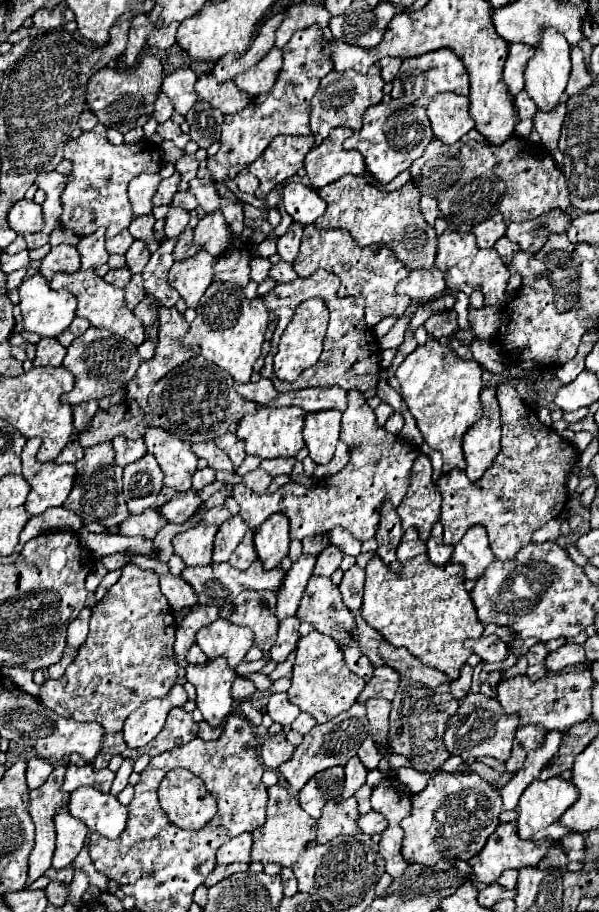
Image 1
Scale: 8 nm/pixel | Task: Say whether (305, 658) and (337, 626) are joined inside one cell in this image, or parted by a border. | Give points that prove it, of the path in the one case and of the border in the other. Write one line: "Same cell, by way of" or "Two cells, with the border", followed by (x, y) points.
Two cells, with the border (315, 629), (336, 641), (336, 644), (342, 649), (348, 668), (354, 674), (361, 676), (362, 680), (366, 683)

